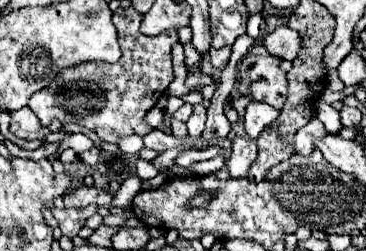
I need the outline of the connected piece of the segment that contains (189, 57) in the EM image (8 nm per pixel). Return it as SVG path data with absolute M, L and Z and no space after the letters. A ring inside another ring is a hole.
M193 44L183 45L184 48L184 62L186 65L199 65L199 61L203 59L203 55L199 55L199 51L196 51Z

